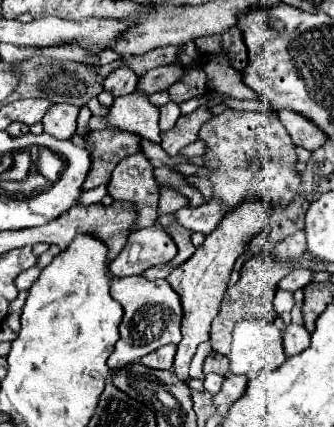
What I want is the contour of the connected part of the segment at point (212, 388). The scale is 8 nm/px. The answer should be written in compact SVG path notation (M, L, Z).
M207 374L203 384L205 384L205 390L209 394L217 394L221 390L221 382L223 382L223 376L219 376L219 374Z

